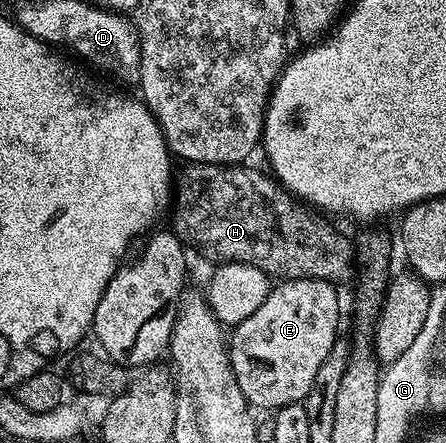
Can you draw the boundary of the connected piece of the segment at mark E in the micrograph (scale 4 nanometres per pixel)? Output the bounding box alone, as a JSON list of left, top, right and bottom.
[228,278,340,411]

